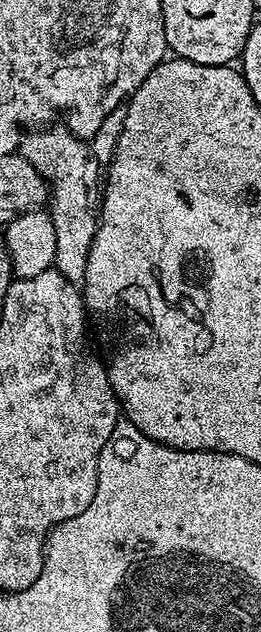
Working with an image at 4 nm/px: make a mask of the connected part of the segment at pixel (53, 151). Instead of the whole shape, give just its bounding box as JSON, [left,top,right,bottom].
[19,110,124,285]

